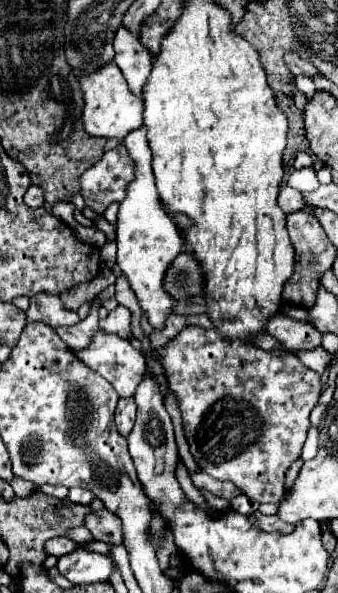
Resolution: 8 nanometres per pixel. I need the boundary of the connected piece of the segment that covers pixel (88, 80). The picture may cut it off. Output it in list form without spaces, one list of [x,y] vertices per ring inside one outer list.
[[[113,62],[97,68],[95,72],[77,74],[81,92],[83,92],[83,126],[91,136],[105,136],[105,138],[119,138],[123,140],[131,130],[143,124],[143,104],[131,96],[127,82]]]

